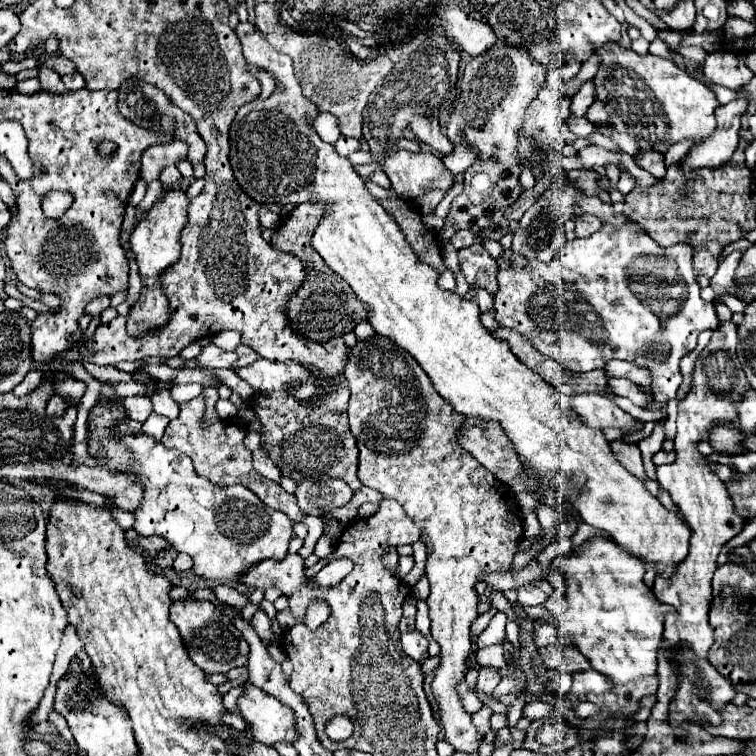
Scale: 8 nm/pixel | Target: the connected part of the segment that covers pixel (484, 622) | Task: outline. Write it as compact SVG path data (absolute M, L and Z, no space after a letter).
M491 607L487 612L482 615L479 615L477 619L472 623L471 626L471 637L478 636L489 624L493 615L497 612L497 610Z

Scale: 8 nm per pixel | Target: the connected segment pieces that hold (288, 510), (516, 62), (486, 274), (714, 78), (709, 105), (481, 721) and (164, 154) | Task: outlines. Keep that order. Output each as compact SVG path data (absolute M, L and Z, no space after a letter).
M195 397L195 399L187 401L187 403L179 403L179 409L181 409L181 415L177 419L173 419L167 425L165 433L163 433L161 443L165 447L175 447L183 455L191 457L193 463L195 463L195 471L201 473L203 477L211 479L213 483L217 483L217 485L237 485L237 483L241 483L247 489L251 489L265 505L269 505L269 507L273 507L277 511L283 511L285 515L291 517L293 523L303 523L303 517L307 513L301 513L301 507L297 505L295 495L285 493L281 489L281 485L269 481L267 477L261 477L253 469L251 453L243 445L245 429L237 427L235 421L231 421L231 423L217 423L217 427L213 427L213 429L203 429L203 425L201 425L201 417L203 417L203 411L205 411L205 399L203 397Z
M505 43L493 45L487 53L481 57L475 57L467 63L463 71L463 79L457 85L457 107L453 115L447 121L447 137L451 143L467 143L479 151L479 159L465 171L465 191L457 195L451 203L449 215L445 217L445 223L458 230L471 230L479 239L501 239L505 233L509 233L509 221L505 217L505 211L523 191L523 185L519 183L519 129L523 125L523 115L529 103L539 95L543 83L545 83L547 69L543 65L537 65L529 59L529 55L523 49L513 49Z
M471 245L457 251L459 267L471 287L483 287L491 295L497 293L497 261L483 249L483 245Z
M713 51L703 63L703 75L709 83L729 87L733 91L747 85L755 73L745 65L741 55L729 51Z
M607 45L603 49L601 61L603 61L601 69L595 75L595 97L605 103L615 129L625 131L629 137L633 137L641 145L641 149L665 153L673 143L679 143L683 139L709 137L713 133L715 127L713 111L719 107L715 93L705 83L691 77L685 69L677 67L671 59L661 59L653 55L641 57L631 49Z
M483 705L481 711L477 711L477 713L473 715L473 723L475 723L477 731L481 733L481 737L485 737L485 733L489 731L489 717L491 717L491 715L493 715L493 711L491 711L489 705Z
M173 141L165 145L153 145L151 149L145 149L141 155L141 177L149 183L159 177L159 171L165 165L173 165L177 159L185 159L187 145L183 141Z

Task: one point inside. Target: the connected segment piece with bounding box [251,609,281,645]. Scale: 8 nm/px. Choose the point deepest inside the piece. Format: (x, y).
(262, 623)

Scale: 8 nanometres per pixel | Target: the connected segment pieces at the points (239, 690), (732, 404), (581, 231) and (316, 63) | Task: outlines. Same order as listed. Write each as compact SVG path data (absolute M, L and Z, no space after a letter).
M242 684L232 688L225 694L225 696L223 696L223 703L228 712L235 714L236 701L243 694L244 685L245 684Z
M725 321L715 335L711 337L709 345L701 351L695 371L693 371L693 385L683 401L679 401L679 417L677 417L677 435L675 435L675 463L657 465L657 481L665 491L669 491L671 499L679 505L685 515L685 521L691 529L689 553L687 559L677 565L675 577L664 579L656 577L653 593L661 603L667 603L677 609L677 615L665 617L665 633L663 639L671 647L679 643L689 643L691 649L707 657L709 647L713 645L713 631L707 621L709 603L711 603L711 577L717 567L717 557L723 545L735 537L745 523L745 517L737 517L733 509L733 501L725 483L713 473L711 465L705 455L697 451L697 445L707 439L709 429L719 423L735 423L739 421L737 405L743 401L745 395L745 371L737 359L737 325L733 321Z
M584 213L576 218L576 220L575 235L577 235L577 237L589 237L591 233L599 231L599 227L601 227L601 221L599 221L595 215L588 213Z
M257 3L255 15L257 15L255 25L263 33L263 37L271 43L271 47L281 53L287 53L293 59L297 79L303 87L303 95L309 97L313 103L317 103L321 111L337 115L341 133L345 137L361 139L363 105L369 101L369 95L375 91L379 81L383 81L393 69L393 63L389 61L389 57L379 55L371 61L359 61L355 55L347 51L347 47L341 41L333 37L325 39L321 35L305 35L305 33L293 31L275 15L269 3Z

